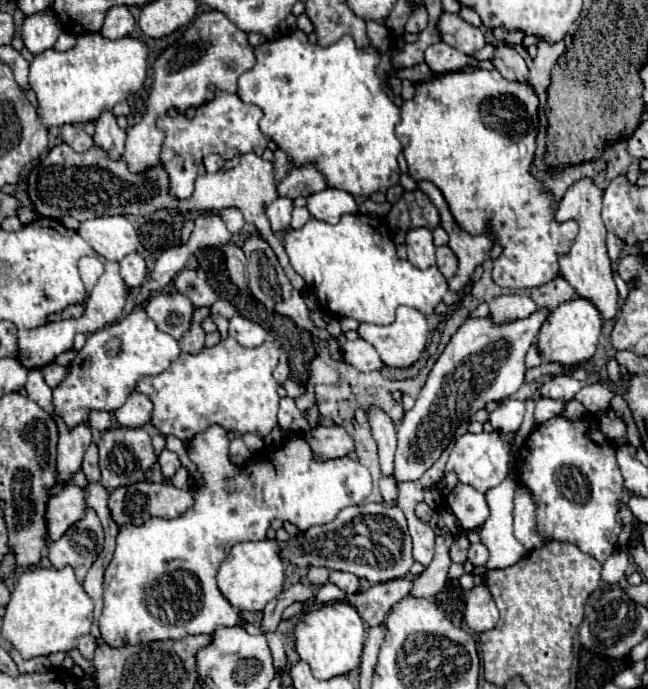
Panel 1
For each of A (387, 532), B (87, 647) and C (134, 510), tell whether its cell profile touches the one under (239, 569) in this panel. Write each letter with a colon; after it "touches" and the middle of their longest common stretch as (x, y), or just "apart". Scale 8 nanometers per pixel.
A: touches (279, 555)
B: apart
C: apart

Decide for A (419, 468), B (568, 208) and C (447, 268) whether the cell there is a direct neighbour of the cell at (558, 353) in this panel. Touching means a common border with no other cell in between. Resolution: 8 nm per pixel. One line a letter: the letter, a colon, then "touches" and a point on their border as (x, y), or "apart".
A: touches (541, 325)
B: touches (593, 305)
C: apart

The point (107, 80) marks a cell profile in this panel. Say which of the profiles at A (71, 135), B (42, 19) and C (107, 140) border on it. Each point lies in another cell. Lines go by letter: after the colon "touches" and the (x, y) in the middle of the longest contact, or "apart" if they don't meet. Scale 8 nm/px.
A: touches (72, 123)
B: touches (45, 50)
C: touches (101, 112)

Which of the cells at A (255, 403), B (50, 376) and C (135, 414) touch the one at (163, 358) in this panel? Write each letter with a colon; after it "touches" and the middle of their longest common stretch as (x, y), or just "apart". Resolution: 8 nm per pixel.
A: touches (158, 373)
B: touches (63, 379)
C: touches (123, 402)

